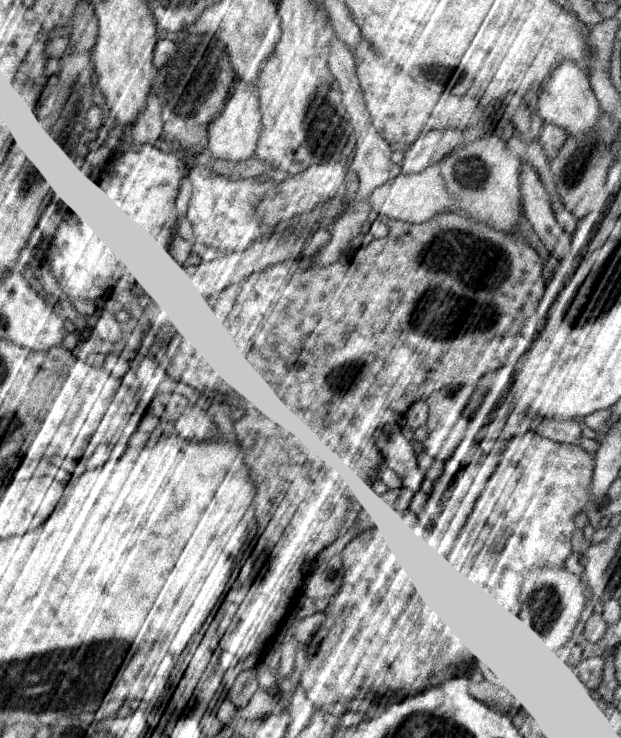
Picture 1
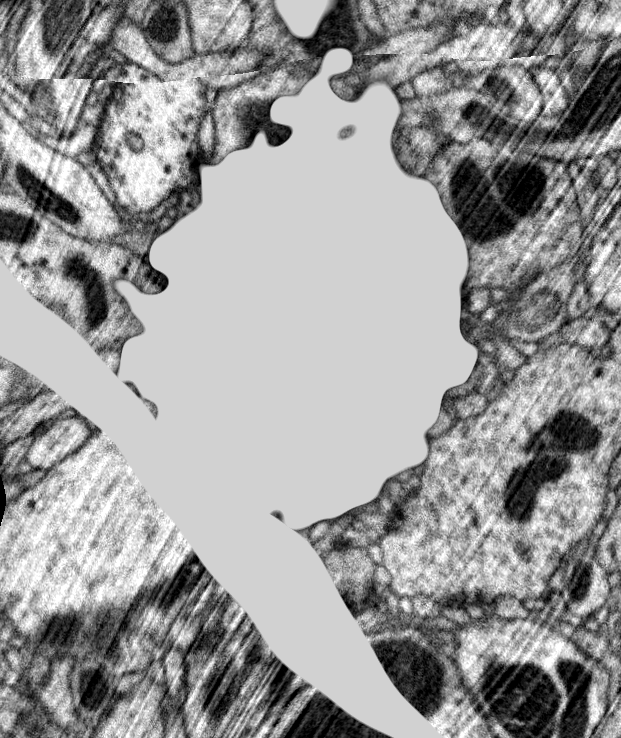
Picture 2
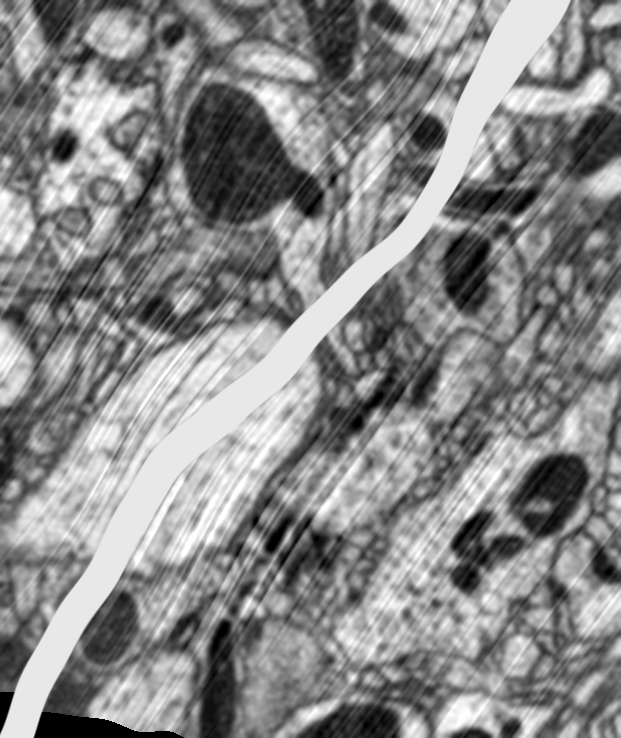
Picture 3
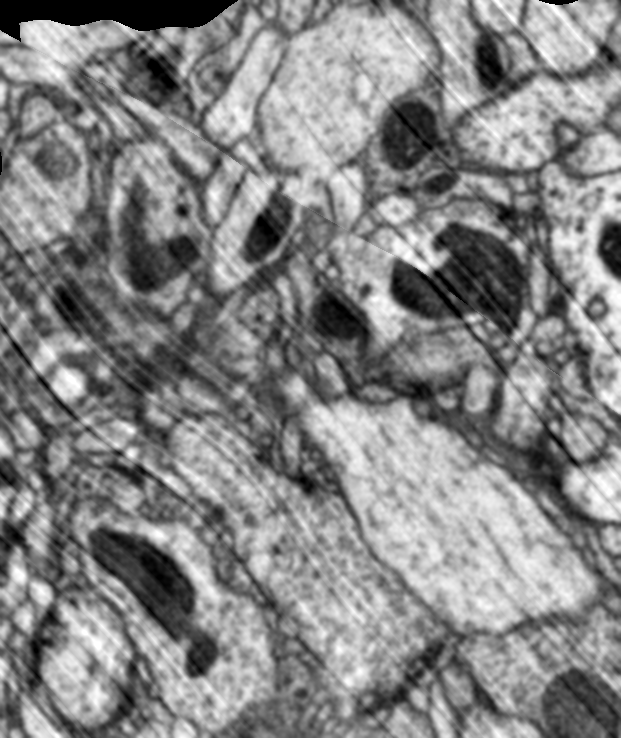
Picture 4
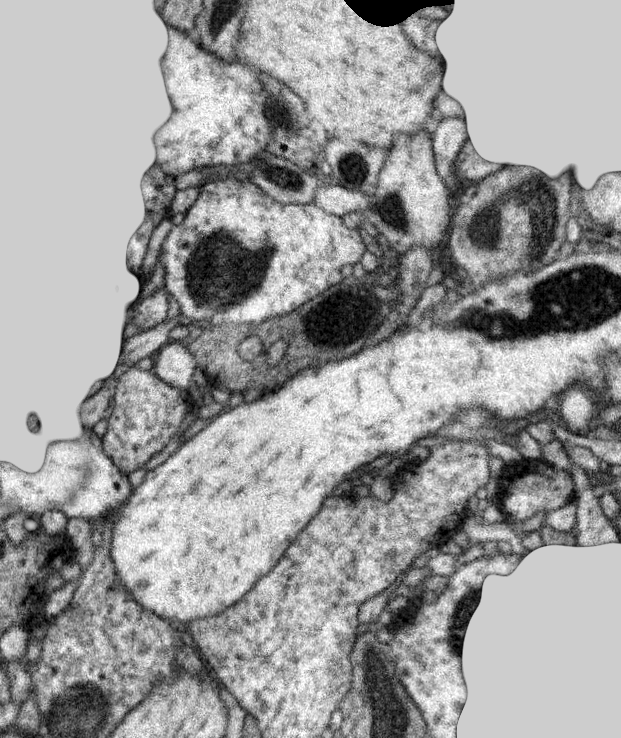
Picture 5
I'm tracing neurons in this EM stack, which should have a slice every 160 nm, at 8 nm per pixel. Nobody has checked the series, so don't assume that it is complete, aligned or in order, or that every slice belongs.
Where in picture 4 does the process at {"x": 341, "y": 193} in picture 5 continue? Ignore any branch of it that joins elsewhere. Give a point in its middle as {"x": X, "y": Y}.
{"x": 399, "y": 210}

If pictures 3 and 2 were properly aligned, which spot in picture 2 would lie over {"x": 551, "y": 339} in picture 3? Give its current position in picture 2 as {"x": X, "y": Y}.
{"x": 604, "y": 248}

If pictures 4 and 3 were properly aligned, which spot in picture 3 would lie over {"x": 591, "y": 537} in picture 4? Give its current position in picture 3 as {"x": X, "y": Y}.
{"x": 71, "y": 432}

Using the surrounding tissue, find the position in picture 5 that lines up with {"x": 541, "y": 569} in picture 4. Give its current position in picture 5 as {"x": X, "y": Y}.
{"x": 123, "y": 566}

